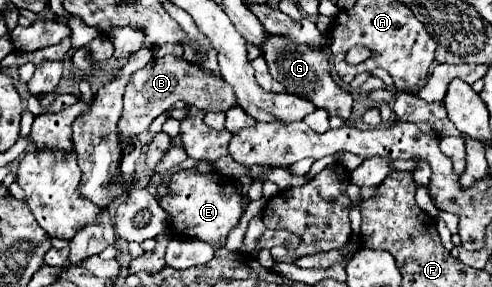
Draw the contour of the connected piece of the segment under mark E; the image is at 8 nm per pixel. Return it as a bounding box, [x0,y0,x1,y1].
[160,171,246,249]

